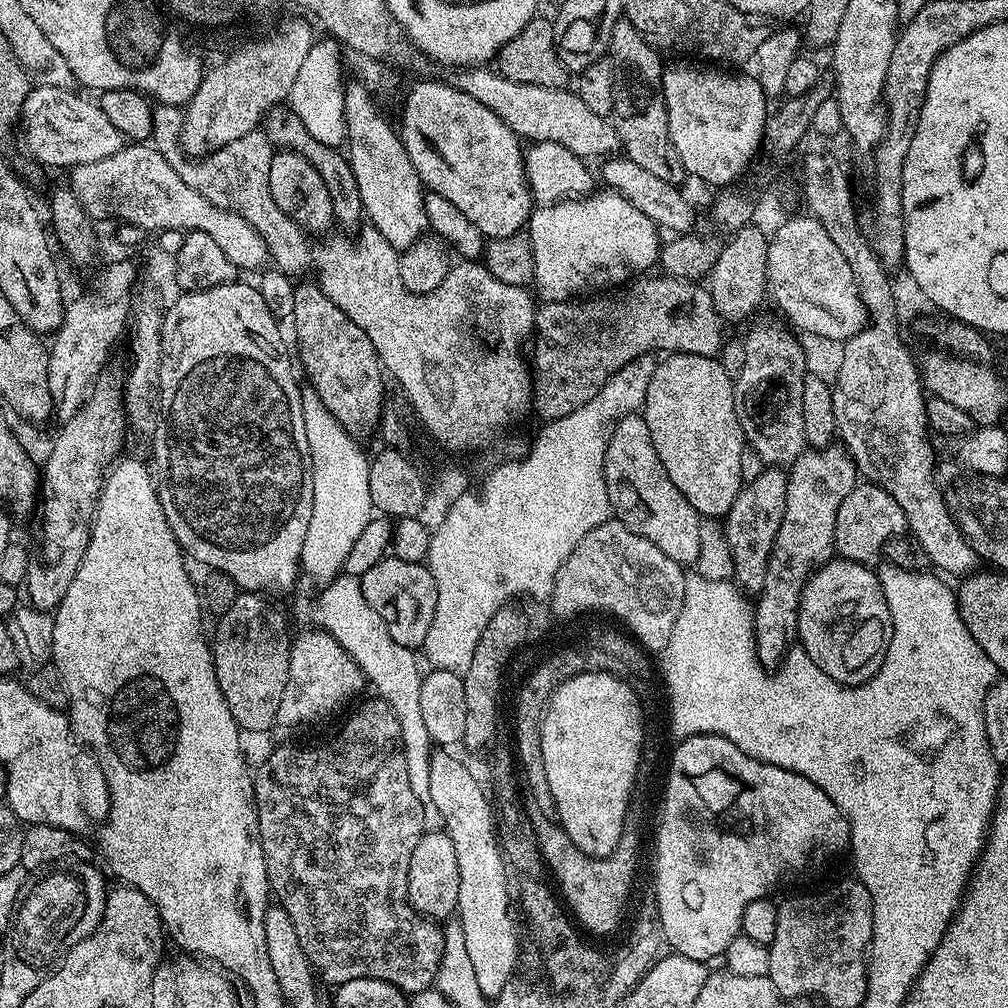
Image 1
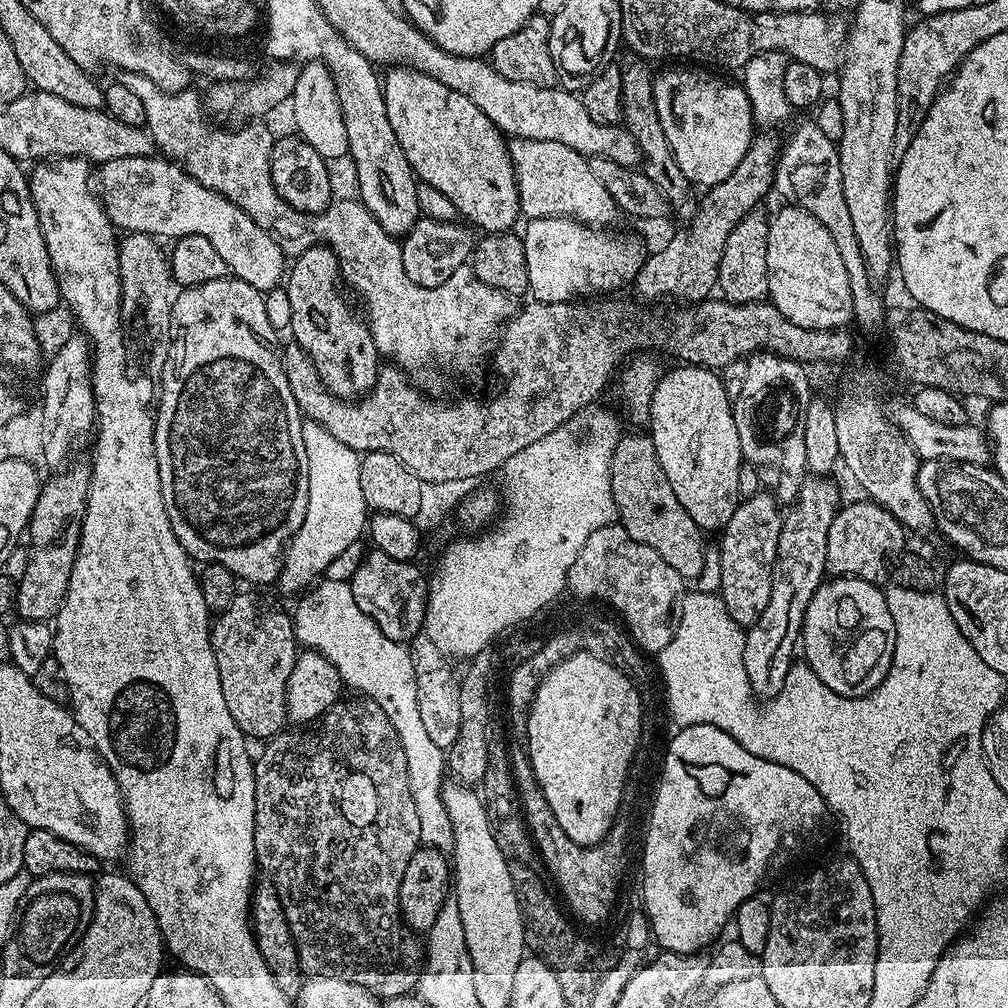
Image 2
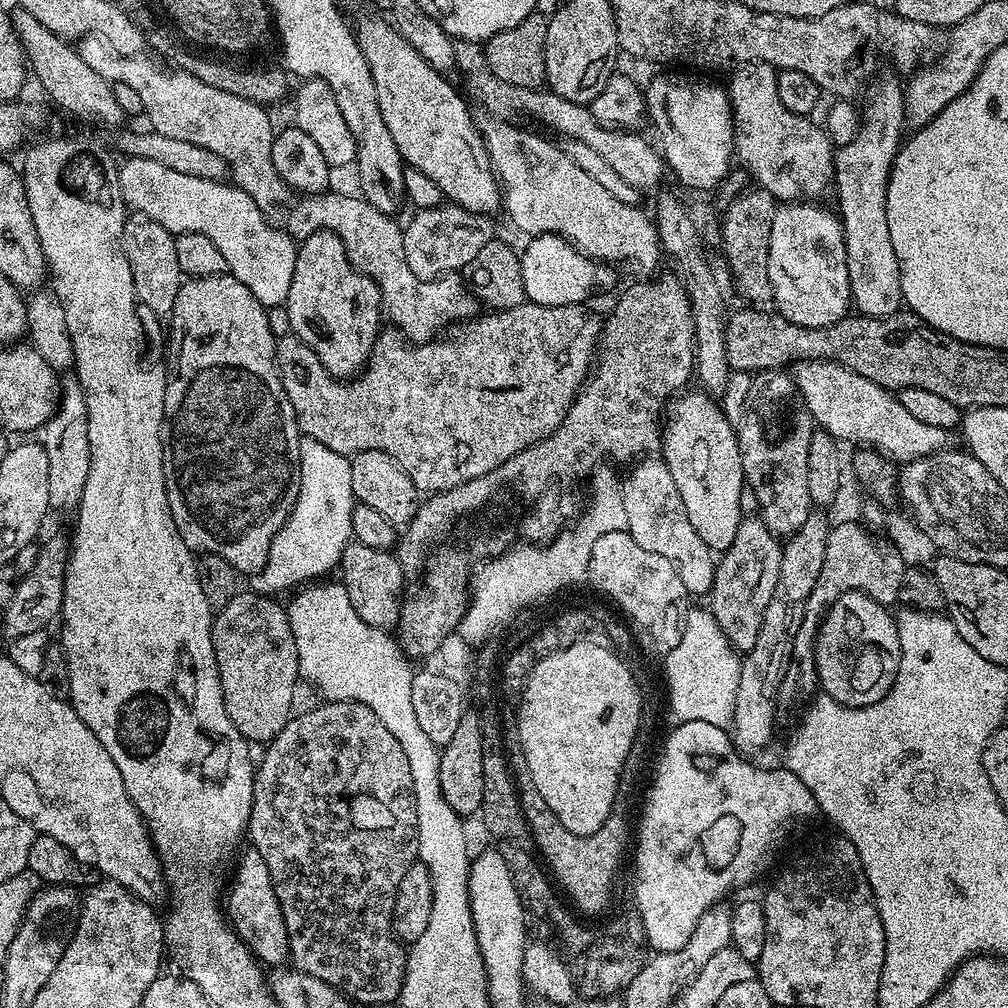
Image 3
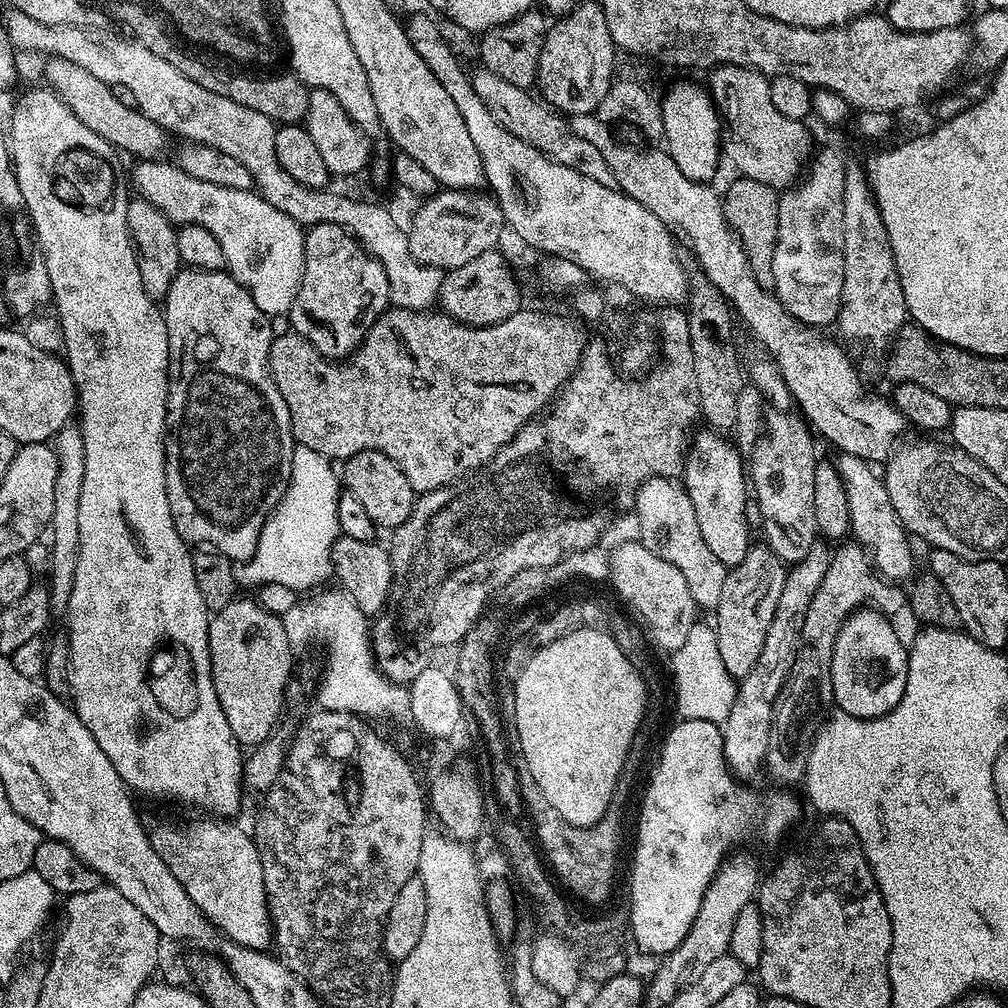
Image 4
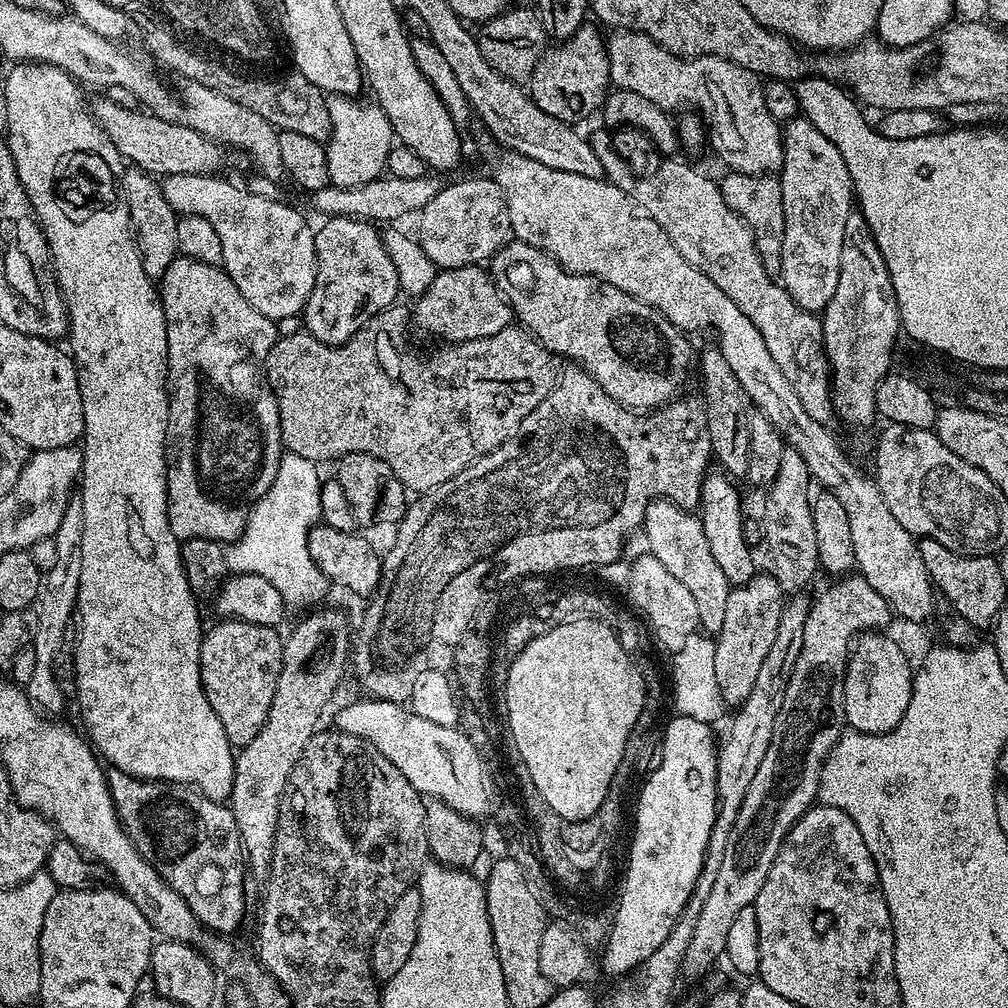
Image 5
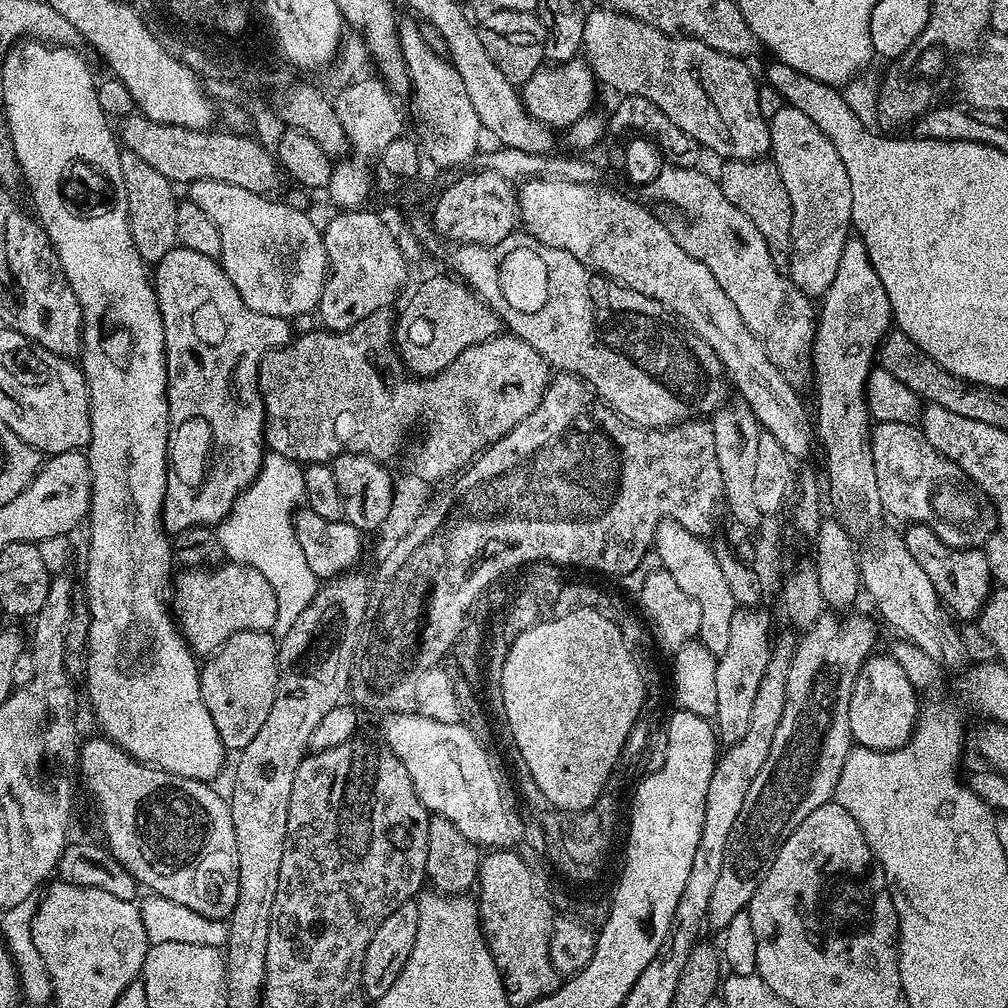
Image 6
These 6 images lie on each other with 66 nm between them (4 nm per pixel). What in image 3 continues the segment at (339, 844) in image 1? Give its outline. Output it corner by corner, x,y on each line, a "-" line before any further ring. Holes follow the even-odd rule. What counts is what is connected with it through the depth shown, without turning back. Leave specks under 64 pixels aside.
330,700
320,702
313,712
304,712
301,716
300,713
293,715
286,722
286,726
282,726
278,735
268,741
263,752
264,757
261,760
259,757
254,768
251,817
248,819
246,832
248,839
250,838
249,843
261,854
262,862
266,862
266,870
270,870
274,894
282,906
282,918
286,918
286,934
290,938
288,955
295,971
322,978
322,982
350,994
355,1003
356,1000
360,1004
388,1004
391,1000
392,1003
399,1001
408,965
408,953
392,930
392,911
398,894
398,882
402,882
406,870
410,870
410,866
418,860
418,818
412,793
410,762
406,762
406,753
402,746
398,746
398,738
394,738
394,734
386,730
382,718
378,718
378,714
370,710
370,706
362,706
362,702
353,700

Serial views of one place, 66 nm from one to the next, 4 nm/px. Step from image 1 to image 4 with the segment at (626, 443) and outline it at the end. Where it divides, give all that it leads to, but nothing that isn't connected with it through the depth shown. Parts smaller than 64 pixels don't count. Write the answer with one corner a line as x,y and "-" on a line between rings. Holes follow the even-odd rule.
671,476
650,478
636,491
634,515
640,527
639,543
658,554
658,558
666,558
670,566
682,570
682,578
686,578
686,586
690,586
690,594
694,594
697,609
715,610
718,598
722,598
722,582
726,582
728,568
718,562
718,557
702,539
698,514
694,514
694,502
690,502
683,483

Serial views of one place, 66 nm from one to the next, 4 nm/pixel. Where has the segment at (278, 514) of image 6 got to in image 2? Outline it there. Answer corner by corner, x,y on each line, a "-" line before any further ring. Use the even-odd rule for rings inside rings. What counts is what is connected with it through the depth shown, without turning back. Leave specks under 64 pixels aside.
305,419
302,426
302,446
306,446
308,467
306,518
286,545
278,581
278,588
295,594
303,593
309,585
319,581
326,566
330,566
350,542
361,539
366,532
366,505
358,478
361,453
338,442
330,430
310,419

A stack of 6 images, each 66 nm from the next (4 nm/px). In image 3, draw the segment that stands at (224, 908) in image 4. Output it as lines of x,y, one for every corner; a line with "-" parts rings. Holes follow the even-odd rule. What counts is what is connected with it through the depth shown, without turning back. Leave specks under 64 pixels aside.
246,848
240,856
240,865
236,868
236,877
232,880
232,889
229,890
228,896
226,892
228,922
232,925
237,938
249,948
261,965
287,965
290,960
290,938
286,934
286,918
282,918
282,906
274,894
270,870
266,870
266,862
262,862
262,856
256,848

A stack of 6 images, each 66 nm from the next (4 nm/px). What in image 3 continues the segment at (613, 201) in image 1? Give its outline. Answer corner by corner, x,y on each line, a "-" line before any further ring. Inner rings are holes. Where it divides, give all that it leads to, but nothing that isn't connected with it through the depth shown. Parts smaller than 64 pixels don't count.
547,232
533,236
520,252
522,266
522,286
525,297
538,306
570,306
584,304
587,296
608,288
616,280
617,269
611,264
592,259
580,252
562,236

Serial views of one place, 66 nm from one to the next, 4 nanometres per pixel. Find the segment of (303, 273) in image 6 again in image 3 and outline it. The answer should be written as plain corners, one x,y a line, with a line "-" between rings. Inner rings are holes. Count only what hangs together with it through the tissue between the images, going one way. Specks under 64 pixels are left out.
129,156
119,165
118,182
116,187
120,190
120,197
124,200
125,209
132,208
137,217
145,220
153,220
158,222
158,226
162,226
170,233
179,234
181,232
193,232
194,234
206,234
206,238
211,238
214,241
214,246
218,246
218,251
222,253
222,258
226,258
226,266
228,267
227,275
238,278
238,282
242,282
242,286
246,286
250,290
250,294
254,294
254,298
258,298
258,302
263,304
265,309
273,310
287,301
290,294
290,282
294,278
294,262
296,261
296,250
298,247
297,241
293,240
283,228
278,228
264,217
262,210
258,210
258,206
254,206
254,200
242,189
236,187
231,182
221,182
218,180
207,180
206,178
191,177
189,174
178,173
175,170
170,170
167,166
162,166
159,162
151,161
149,158

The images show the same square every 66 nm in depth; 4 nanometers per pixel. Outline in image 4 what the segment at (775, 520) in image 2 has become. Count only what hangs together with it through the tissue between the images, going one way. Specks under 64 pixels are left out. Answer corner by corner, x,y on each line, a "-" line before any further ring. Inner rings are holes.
767,546
749,547
746,558
728,568
726,582
722,582
722,598
718,598
718,606
714,610
714,631
722,666
726,666
732,679
737,682
754,670
754,662
758,662
758,654
762,654
762,646
766,646
766,632
770,630
770,622
774,622
774,610
778,610
778,597
782,594
785,575
786,565

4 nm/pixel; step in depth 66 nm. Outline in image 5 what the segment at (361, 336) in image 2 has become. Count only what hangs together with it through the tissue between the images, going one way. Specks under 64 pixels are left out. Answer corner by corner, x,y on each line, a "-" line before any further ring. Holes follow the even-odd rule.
328,216
323,222
325,224
321,228
315,229
316,277
314,290
310,290
310,298
304,304
303,327
314,338
318,338
318,342
344,344
358,334
358,330
362,330
362,326
366,326
374,314
397,303
401,295
398,270
394,270
394,262
384,248
381,229
375,223
355,216

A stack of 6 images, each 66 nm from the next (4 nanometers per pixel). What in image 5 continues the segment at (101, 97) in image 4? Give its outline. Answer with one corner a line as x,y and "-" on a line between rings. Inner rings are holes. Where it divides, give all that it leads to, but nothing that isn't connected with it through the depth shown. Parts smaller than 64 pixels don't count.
100,98
90,111
96,117
98,126
110,138
112,145
120,151
129,165
141,168
150,176
163,178
174,174
198,174
210,176
221,171
225,149
215,140
207,140
198,130
181,124
171,124
144,110
123,108
107,98

